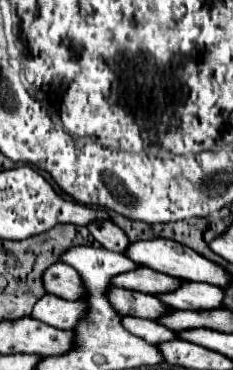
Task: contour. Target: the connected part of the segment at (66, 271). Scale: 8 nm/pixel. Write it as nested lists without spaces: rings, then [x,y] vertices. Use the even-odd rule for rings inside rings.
[[[53,263],[47,267],[43,273],[43,287],[47,293],[63,299],[81,299],[85,295],[77,271],[65,263]]]

